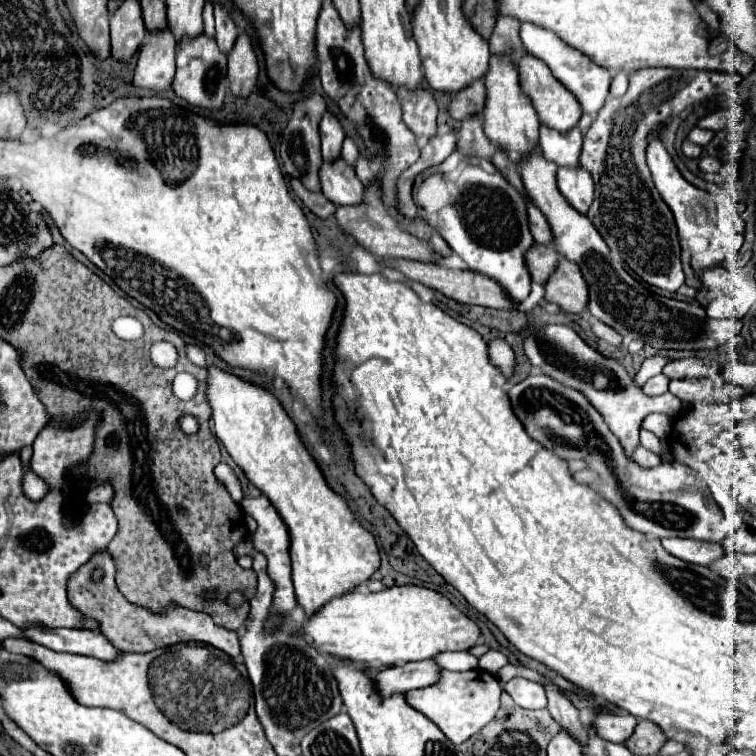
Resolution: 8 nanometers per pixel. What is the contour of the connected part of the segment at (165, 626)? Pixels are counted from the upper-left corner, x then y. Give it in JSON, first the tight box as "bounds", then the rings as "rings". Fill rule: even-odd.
{"bounds":[67,549,241,657],"rings":[[[107,549],[95,553],[85,565],[81,565],[81,569],[69,575],[67,597],[71,607],[81,615],[85,615],[85,619],[95,619],[99,623],[99,633],[103,633],[111,641],[111,645],[123,653],[147,653],[157,647],[167,647],[181,641],[209,643],[231,657],[237,657],[241,653],[237,633],[217,627],[207,613],[197,613],[191,609],[183,609],[179,605],[167,605],[163,611],[153,613],[147,607],[129,603],[115,585],[115,561]],[[95,567],[103,567],[103,571],[107,571],[107,577],[101,583],[93,583],[89,579],[91,569]]]}

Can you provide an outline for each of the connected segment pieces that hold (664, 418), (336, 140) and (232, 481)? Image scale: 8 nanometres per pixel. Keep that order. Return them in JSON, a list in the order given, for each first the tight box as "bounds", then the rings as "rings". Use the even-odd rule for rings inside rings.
[{"bounds":[641,413,673,437],"rings":[[[649,413],[643,421],[641,421],[641,427],[655,433],[657,437],[667,437],[671,433],[671,423],[673,423],[673,417],[669,415],[663,415],[663,413]]]},{"bounds":[319,113,345,161],"rings":[[[325,113],[321,119],[321,125],[319,125],[319,131],[321,131],[323,159],[335,161],[341,155],[341,147],[343,147],[343,139],[345,139],[341,123],[331,113]]]},{"bounds":[215,463,243,503],"rings":[[[219,463],[219,465],[215,467],[215,477],[217,477],[221,483],[225,483],[225,485],[227,485],[227,489],[229,489],[229,493],[231,493],[233,501],[235,501],[235,503],[239,503],[239,501],[241,501],[241,497],[243,497],[243,489],[241,489],[241,485],[239,485],[239,481],[237,481],[235,473],[231,471],[231,467],[229,467],[229,465],[225,465],[225,463]]]}]

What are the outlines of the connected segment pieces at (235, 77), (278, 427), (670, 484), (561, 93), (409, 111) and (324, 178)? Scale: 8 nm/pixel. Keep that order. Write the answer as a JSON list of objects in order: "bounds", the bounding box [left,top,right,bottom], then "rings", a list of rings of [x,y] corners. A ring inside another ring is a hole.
[{"bounds":[229,35,257,99],"rings":[[[239,35],[235,47],[231,49],[229,57],[229,89],[235,97],[243,97],[247,99],[251,95],[251,91],[255,89],[255,81],[257,81],[257,57],[255,51],[251,49],[249,37],[247,35]]]},{"bounds":[207,367,381,615],"rings":[[[215,367],[207,371],[207,399],[213,407],[215,435],[249,483],[271,501],[287,525],[295,597],[305,613],[313,615],[323,603],[369,579],[379,569],[381,557],[375,537],[355,521],[347,501],[329,489],[317,463],[303,447],[293,421],[271,393]]]},{"bounds":[509,373,731,543],"rings":[[[539,373],[511,387],[509,399],[531,439],[561,459],[585,459],[589,469],[599,473],[603,481],[599,493],[619,509],[629,527],[657,539],[687,537],[709,543],[723,543],[731,533],[731,525],[725,523],[721,507],[713,501],[705,481],[699,479],[695,471],[675,461],[659,463],[659,467],[643,471],[643,467],[623,455],[619,441],[611,435],[601,413],[595,411],[581,391]]]},{"bounds":[517,55,581,133],"rings":[[[525,55],[517,61],[517,69],[519,69],[519,83],[521,83],[521,89],[523,93],[531,99],[531,105],[535,107],[537,111],[537,117],[539,117],[539,123],[545,125],[545,127],[551,127],[555,131],[563,131],[567,133],[569,129],[573,129],[577,125],[577,121],[581,119],[581,107],[579,103],[575,101],[575,97],[571,93],[567,93],[567,89],[553,79],[551,75],[551,69],[545,67],[543,61],[539,61],[537,57],[533,55]]]},{"bounds":[401,89,439,143],"rings":[[[419,89],[419,95],[401,95],[403,121],[415,133],[419,143],[427,143],[439,135],[437,103],[427,89]]]},{"bounds":[321,157,365,207],"rings":[[[339,157],[335,163],[325,163],[321,165],[321,187],[323,195],[331,199],[337,207],[343,205],[363,205],[365,189],[361,181],[357,179],[355,171]]]}]

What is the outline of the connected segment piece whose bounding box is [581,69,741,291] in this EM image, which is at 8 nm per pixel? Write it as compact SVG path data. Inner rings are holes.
M635 71L635 75L629 75L629 91L619 99L609 97L605 101L583 139L581 167L587 169L595 181L595 203L587 217L609 249L619 251L625 263L653 287L677 291L683 285L683 269L671 209L659 193L651 193L649 167L645 163L647 145L655 137L655 131L677 117L687 105L735 89L739 81L739 75L725 71Z

